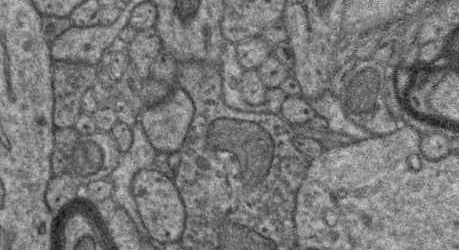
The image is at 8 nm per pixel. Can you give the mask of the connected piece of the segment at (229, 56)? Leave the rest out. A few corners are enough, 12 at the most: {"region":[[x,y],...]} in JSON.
{"region":[[225,42],[219,69],[223,100],[246,112],[270,112],[265,103],[244,100],[245,69],[236,44]]}

